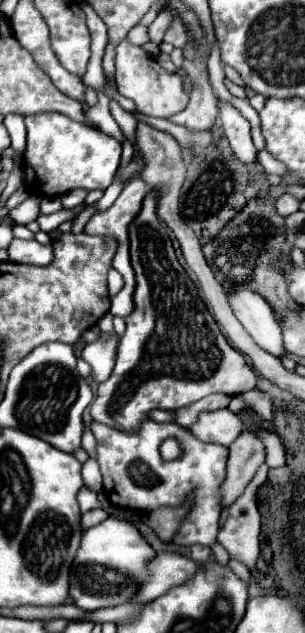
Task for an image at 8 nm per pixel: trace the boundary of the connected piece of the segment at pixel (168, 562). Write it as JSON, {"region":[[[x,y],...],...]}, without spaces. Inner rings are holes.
{"region":[[[160,553],[156,555],[156,559],[150,563],[148,569],[150,569],[150,581],[142,585],[136,597],[136,601],[140,603],[154,601],[156,597],[168,593],[168,589],[190,581],[198,571],[198,563],[184,555]]]}

